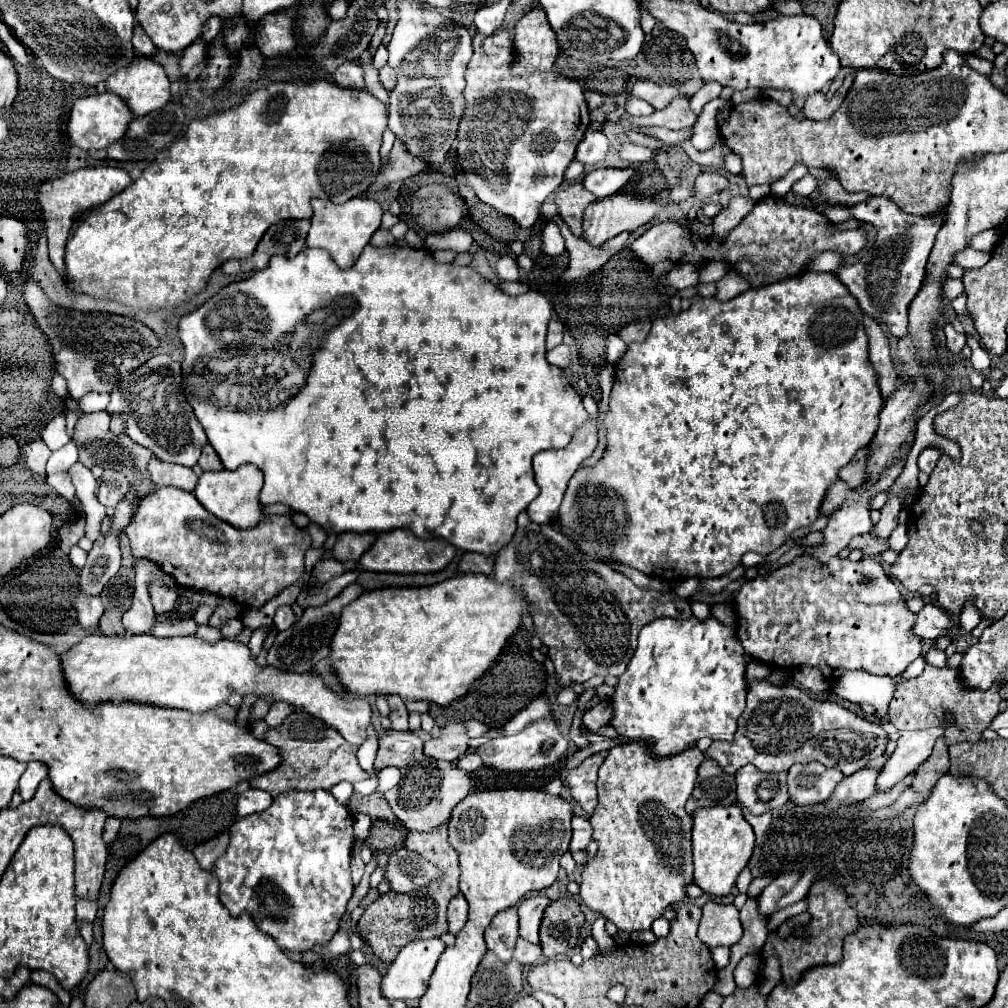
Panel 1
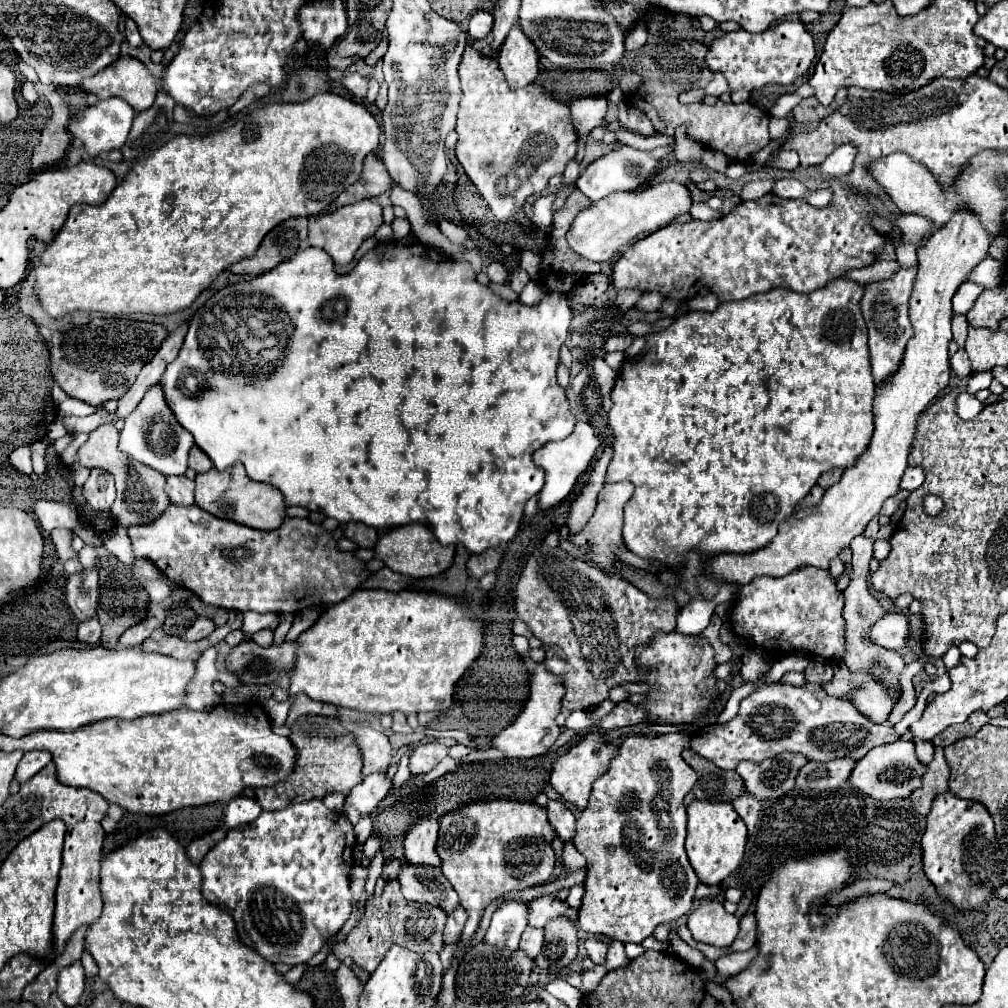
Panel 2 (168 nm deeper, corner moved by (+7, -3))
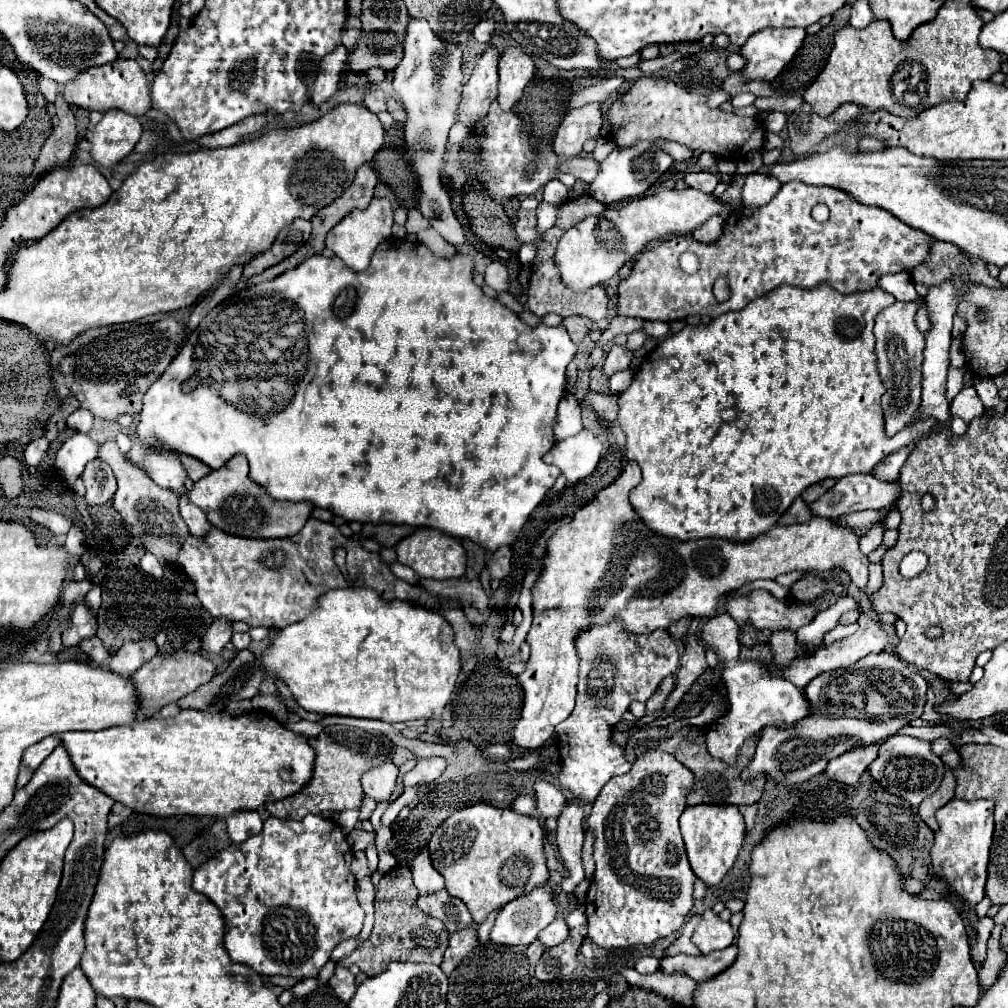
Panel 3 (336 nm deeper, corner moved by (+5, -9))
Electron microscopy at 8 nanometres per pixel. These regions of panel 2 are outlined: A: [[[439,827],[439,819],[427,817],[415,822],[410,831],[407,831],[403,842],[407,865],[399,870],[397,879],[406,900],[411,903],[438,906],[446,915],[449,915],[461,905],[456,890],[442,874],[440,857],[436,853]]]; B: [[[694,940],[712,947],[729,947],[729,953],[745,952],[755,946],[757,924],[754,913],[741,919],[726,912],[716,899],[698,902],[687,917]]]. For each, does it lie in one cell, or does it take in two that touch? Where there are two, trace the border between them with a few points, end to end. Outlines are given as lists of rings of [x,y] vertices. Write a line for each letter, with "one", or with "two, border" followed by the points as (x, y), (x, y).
A: two, border (407, 864), (424, 865), (440, 867)
B: two, border (739, 919), (738, 931), (729, 946)

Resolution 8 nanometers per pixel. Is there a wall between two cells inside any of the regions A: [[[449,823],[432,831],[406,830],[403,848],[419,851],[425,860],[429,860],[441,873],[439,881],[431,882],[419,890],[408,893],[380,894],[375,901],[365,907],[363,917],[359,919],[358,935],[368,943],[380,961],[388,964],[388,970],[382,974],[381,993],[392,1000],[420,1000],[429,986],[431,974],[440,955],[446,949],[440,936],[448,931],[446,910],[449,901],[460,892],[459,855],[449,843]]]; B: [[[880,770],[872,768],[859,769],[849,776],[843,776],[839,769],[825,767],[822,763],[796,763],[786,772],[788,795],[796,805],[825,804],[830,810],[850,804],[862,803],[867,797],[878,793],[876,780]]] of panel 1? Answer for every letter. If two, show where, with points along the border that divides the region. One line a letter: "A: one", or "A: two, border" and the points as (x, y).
A: two, border (439, 937), (412, 940), (405, 944), (388, 964)
B: two, border (844, 776), (833, 789), (824, 802)

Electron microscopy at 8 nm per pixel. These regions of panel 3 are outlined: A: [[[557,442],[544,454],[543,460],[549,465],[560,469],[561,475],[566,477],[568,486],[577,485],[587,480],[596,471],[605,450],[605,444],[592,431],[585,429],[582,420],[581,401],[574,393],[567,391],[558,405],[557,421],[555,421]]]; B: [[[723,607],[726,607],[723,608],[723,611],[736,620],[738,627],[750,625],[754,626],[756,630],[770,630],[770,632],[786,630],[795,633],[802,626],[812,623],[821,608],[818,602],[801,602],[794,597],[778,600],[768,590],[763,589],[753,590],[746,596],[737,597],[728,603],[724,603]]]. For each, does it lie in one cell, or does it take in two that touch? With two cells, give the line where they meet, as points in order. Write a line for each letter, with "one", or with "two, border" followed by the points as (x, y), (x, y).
A: two, border (584, 429), (573, 435), (557, 439)
B: one

